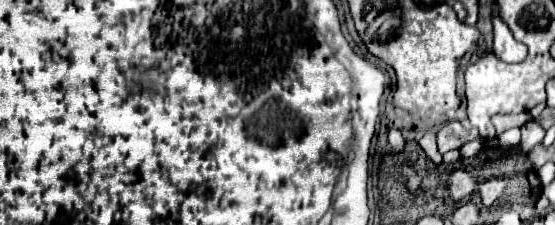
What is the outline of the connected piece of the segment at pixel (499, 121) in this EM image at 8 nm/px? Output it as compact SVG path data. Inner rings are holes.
M522 112L522 114L516 114L516 116L494 116L492 118L492 124L496 128L496 134L502 134L504 130L524 126L528 120L530 120L530 114Z

